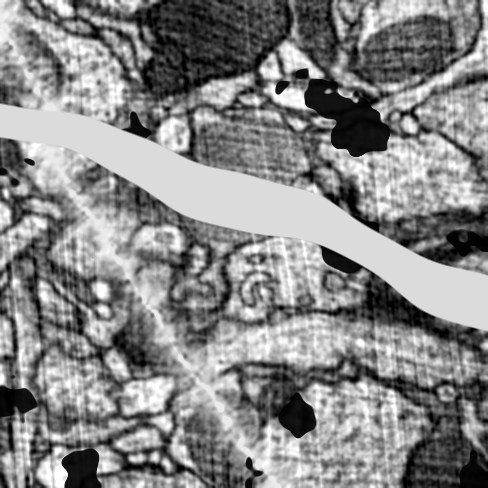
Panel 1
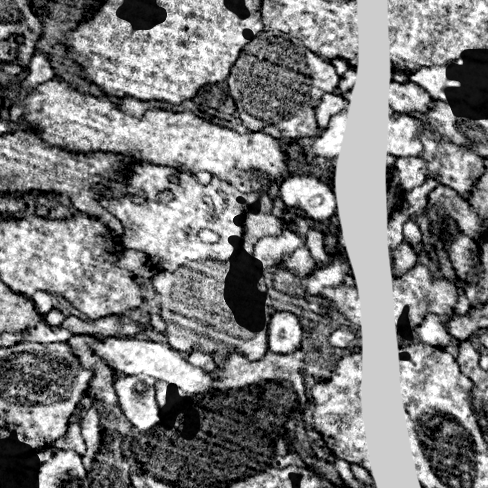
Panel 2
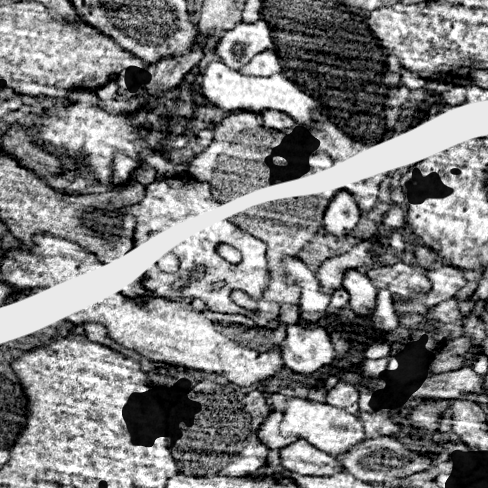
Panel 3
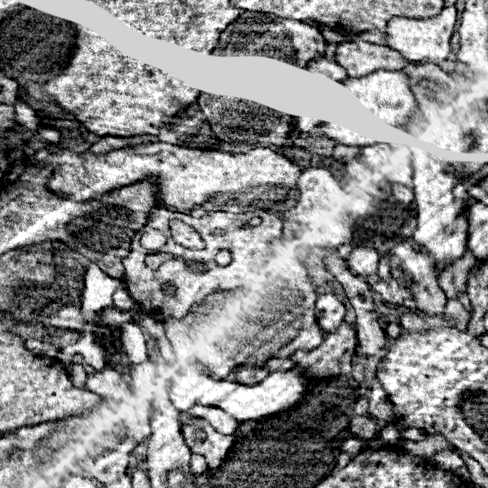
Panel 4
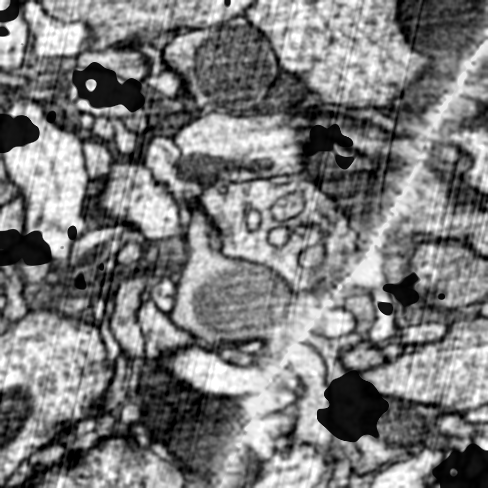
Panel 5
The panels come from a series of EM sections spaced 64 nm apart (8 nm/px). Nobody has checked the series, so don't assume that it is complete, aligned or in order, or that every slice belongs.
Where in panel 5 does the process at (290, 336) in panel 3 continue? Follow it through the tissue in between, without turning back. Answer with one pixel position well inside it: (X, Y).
(161, 159)

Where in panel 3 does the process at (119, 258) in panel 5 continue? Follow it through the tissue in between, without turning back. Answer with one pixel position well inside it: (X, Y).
(363, 300)

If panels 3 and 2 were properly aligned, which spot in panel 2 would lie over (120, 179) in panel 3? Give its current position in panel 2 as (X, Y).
(91, 233)

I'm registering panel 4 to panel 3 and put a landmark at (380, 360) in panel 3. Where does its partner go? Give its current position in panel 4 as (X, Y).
(404, 186)

